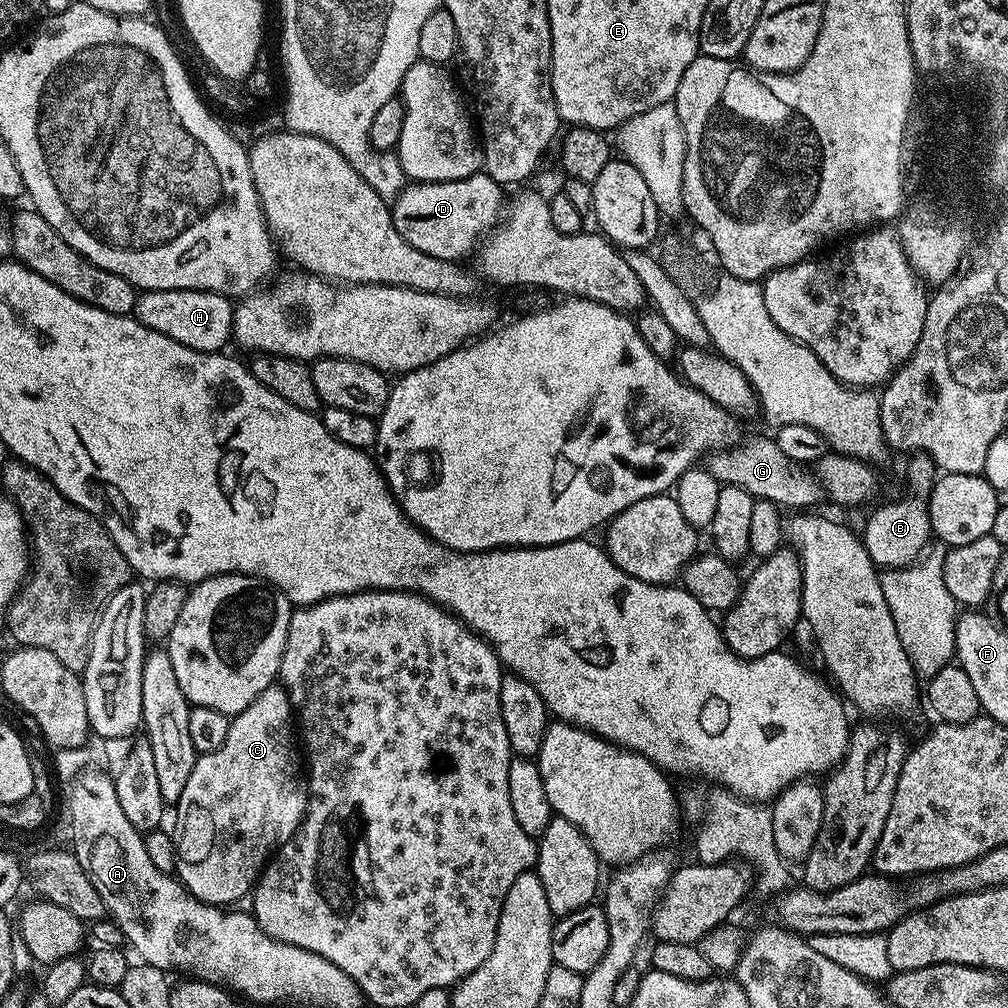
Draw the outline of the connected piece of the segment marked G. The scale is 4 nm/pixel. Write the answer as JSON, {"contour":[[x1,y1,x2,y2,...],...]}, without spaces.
{"contour":[[771,435,752,436,749,440,744,438,735,446,713,450,707,453,706,467,720,485,738,486,746,490,746,494,774,502,784,510,812,510,819,500,825,499,824,487,819,479,805,465,795,464,786,458]]}

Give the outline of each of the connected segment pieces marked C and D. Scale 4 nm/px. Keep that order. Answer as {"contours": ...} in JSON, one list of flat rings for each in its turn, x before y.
{"contours":[[[273,686,262,690,246,710,242,710,237,716,231,717,228,722,228,733,226,742,218,746,218,750,197,755,194,762,194,770,190,770,190,778,186,782,186,790,182,790,182,798,178,802,180,808,181,824,180,836,176,840,176,871,181,884,187,888,194,898,198,898,207,904,217,906,232,906,238,898,249,895,253,891,254,885,260,878,269,860,280,851,280,847,300,829,300,823,304,821,304,815,308,809,308,786,305,773,302,771,302,764,296,761,295,748,298,748,298,740,294,735,294,709,288,692,282,686]],[[483,170,446,182,409,183,390,204,394,230,398,230,414,250,422,250,422,254,430,254,430,258,463,261,463,256,472,251,473,255,486,234,501,223,506,208,504,192]]]}

